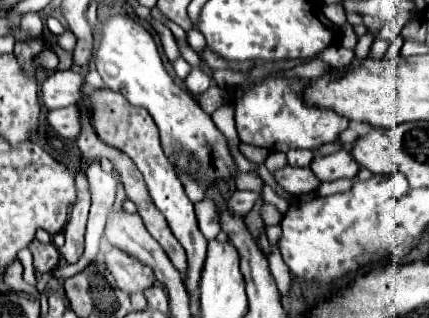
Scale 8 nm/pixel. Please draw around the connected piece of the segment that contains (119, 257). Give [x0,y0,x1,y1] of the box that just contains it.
[103,248,155,294]

